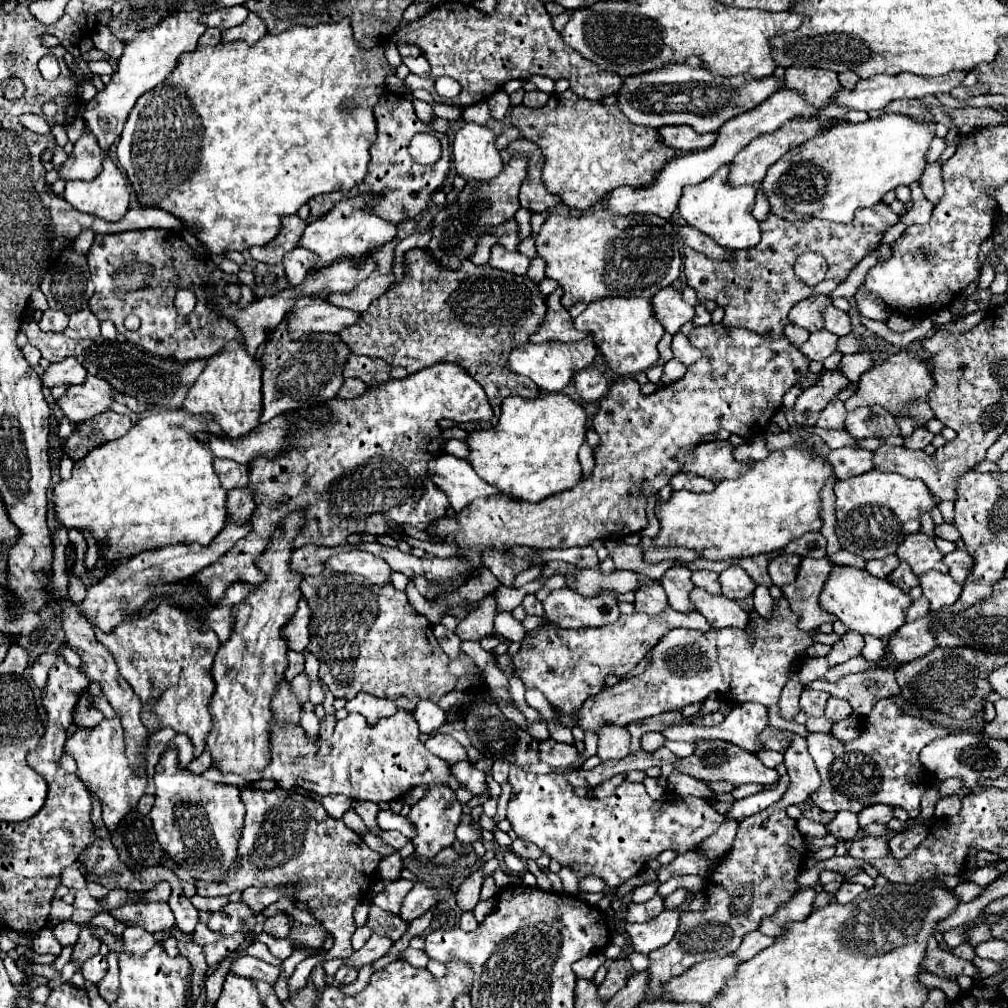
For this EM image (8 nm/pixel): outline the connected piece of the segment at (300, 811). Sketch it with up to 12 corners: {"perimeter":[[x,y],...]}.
{"perimeter":[[245,788],[237,868],[199,896],[295,886],[349,958],[381,854],[311,796]]}

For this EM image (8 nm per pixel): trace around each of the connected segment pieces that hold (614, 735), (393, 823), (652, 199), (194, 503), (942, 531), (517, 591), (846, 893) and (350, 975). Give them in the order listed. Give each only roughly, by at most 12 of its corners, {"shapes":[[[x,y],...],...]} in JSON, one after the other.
{"shapes":[[[605,726],[597,756],[601,762],[629,756],[627,728]],[[379,810],[381,830],[399,830],[413,838],[413,826],[393,810]],[[779,90],[727,120],[707,150],[677,156],[651,186],[621,186],[603,208],[671,218],[681,190],[753,138],[819,110]],[[149,412],[53,488],[105,564],[207,546],[227,490],[191,432]],[[951,524],[935,526],[935,536],[957,542],[961,536]],[[497,588],[497,612],[511,612],[523,602],[521,588]],[[853,882],[841,884],[835,894],[839,904],[851,902],[865,888]],[[343,966],[335,974],[339,982],[351,984],[357,978],[357,968]]]}

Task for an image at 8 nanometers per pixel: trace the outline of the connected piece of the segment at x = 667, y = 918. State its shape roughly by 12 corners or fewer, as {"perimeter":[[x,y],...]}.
{"perimeter":[[683,910],[659,914],[645,924],[625,924],[631,948],[649,954],[679,928]]}

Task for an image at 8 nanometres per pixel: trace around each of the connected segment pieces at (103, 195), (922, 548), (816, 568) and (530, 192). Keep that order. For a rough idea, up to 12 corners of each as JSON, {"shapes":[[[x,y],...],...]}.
{"shapes":[[[107,156],[93,180],[69,180],[63,198],[117,222],[129,208],[123,174]],[[923,532],[907,534],[897,548],[917,576],[947,572],[943,554]],[[801,558],[793,584],[781,586],[799,630],[817,630],[837,618],[817,598],[833,562]],[[515,140],[507,146],[513,156],[527,158],[519,204],[545,212],[559,204],[541,182],[541,150]]]}

